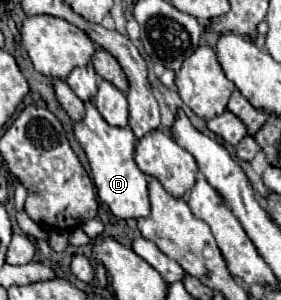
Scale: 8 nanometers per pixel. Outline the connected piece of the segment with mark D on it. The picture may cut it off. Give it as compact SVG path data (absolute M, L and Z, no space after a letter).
M85 101L85 117L73 125L73 133L89 159L97 195L103 203L109 205L111 213L119 219L147 217L149 215L147 177L141 173L141 169L133 159L135 143L137 143L133 131L129 127L113 127L105 123L97 107L91 101Z

